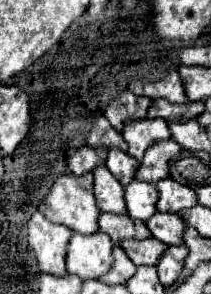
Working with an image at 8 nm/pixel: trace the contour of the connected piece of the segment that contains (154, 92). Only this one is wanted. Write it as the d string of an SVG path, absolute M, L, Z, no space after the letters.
M171 69L159 81L143 81L143 95L147 95L149 99L163 97L163 99L167 99L171 103L185 103L187 101L181 77L177 75L175 69Z

